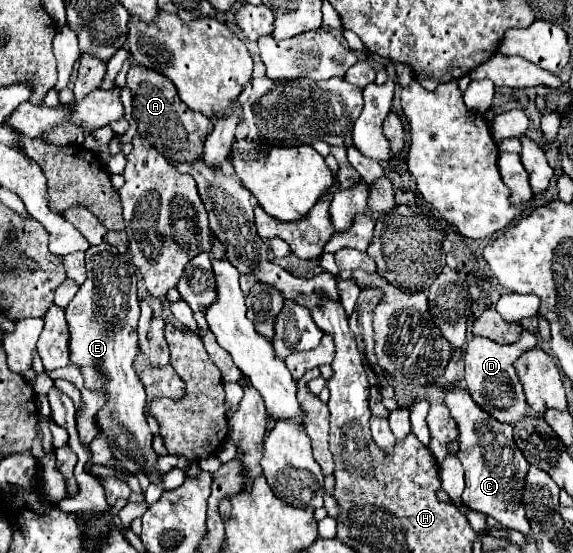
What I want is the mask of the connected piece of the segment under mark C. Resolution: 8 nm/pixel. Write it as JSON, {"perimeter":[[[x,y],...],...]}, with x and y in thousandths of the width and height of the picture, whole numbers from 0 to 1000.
{"perimeter":[[[778,700],[775,729],[785,740],[789,758],[796,761],[803,779],[803,812],[796,826],[813,852],[813,884],[806,892],[806,906],[820,920],[862,935],[883,957],[901,957],[911,967],[921,967],[925,949],[911,917],[911,881],[921,852],[921,834],[897,801],[894,772],[887,765],[862,761],[855,747],[838,740],[817,703]]]}

